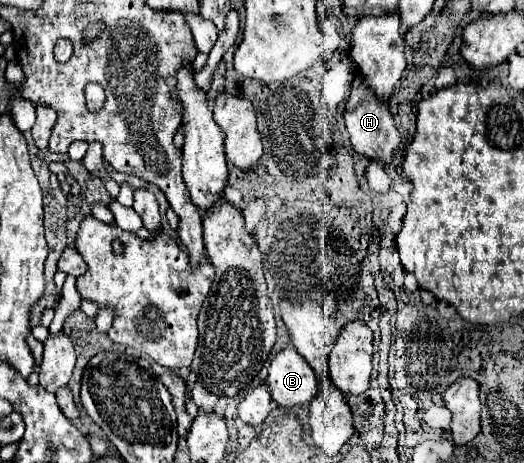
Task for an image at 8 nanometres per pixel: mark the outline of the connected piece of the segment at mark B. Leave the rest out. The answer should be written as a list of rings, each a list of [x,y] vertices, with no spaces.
[[[287,346],[271,362],[267,386],[279,406],[309,406],[317,392],[317,376],[307,360]]]

